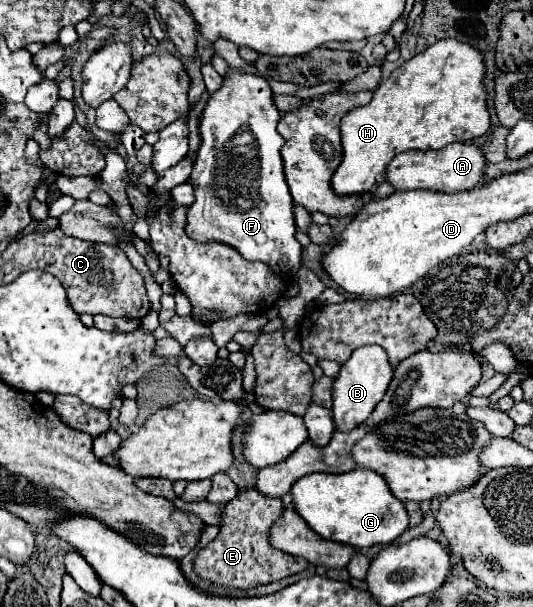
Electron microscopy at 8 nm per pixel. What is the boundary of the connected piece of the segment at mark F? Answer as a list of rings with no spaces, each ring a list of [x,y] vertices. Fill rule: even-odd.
[[[228,67],[224,75],[222,87],[210,95],[202,121],[200,121],[200,149],[194,161],[194,169],[190,175],[190,183],[194,185],[196,201],[188,209],[188,235],[196,241],[222,241],[240,251],[240,255],[248,261],[262,261],[270,265],[276,273],[292,279],[300,269],[300,251],[294,221],[294,203],[288,191],[288,183],[284,183],[284,165],[280,163],[280,147],[284,147],[284,139],[276,131],[280,121],[280,111],[274,105],[274,95],[268,81],[260,75],[244,73],[240,69]]]

